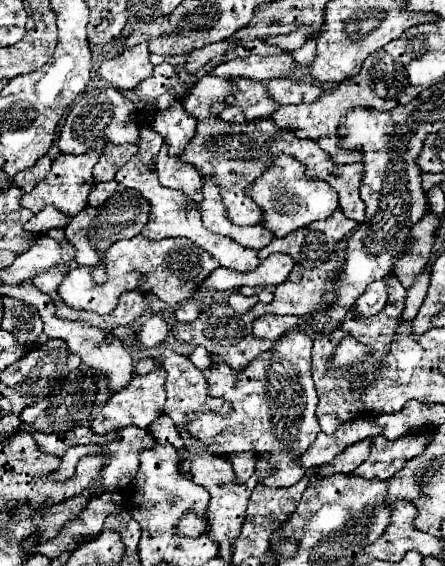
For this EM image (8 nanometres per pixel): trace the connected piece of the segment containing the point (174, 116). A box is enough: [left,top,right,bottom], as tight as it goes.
[152,101,196,157]

